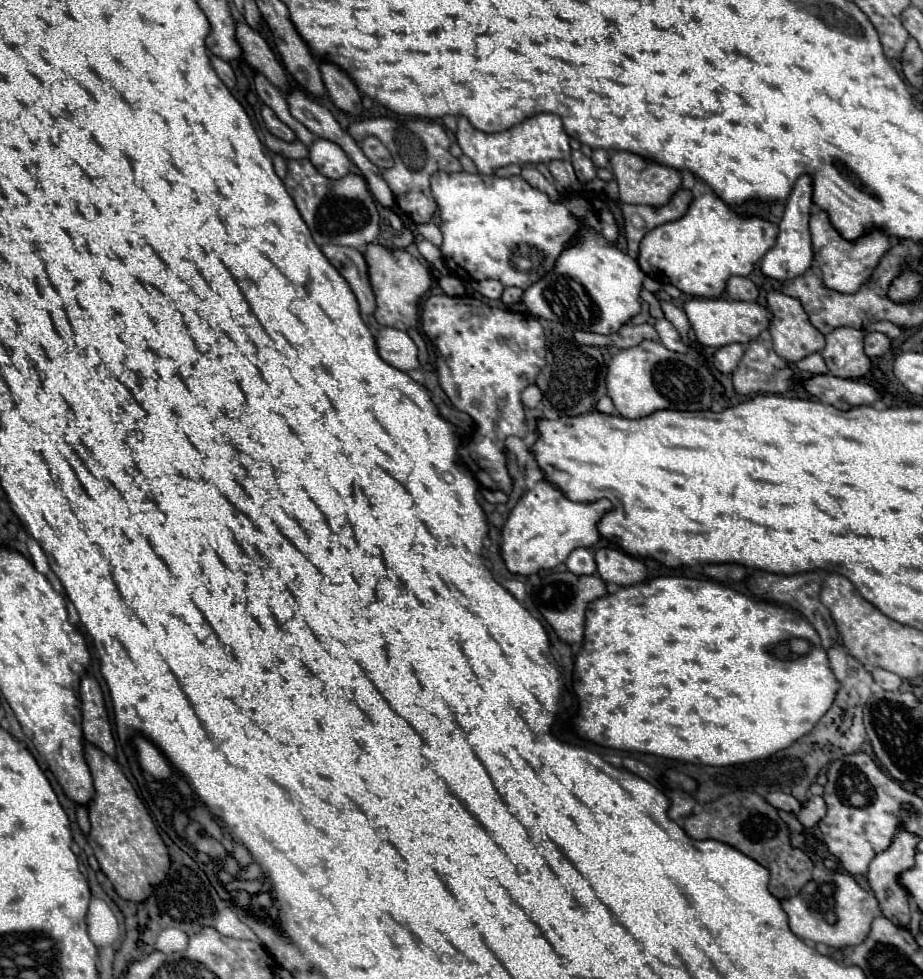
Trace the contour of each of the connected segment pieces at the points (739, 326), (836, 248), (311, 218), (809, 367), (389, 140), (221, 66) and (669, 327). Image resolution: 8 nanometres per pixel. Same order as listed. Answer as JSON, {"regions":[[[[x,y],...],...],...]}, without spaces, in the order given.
{"regions":[[[[688,299],[684,303],[684,313],[696,333],[696,341],[704,347],[714,349],[730,343],[748,345],[770,325],[770,311],[758,303],[742,303],[728,299]]],[[[818,207],[810,209],[810,235],[812,235],[814,261],[822,269],[824,287],[828,287],[832,291],[838,291],[838,293],[856,293],[860,289],[860,285],[866,281],[866,277],[870,277],[874,265],[878,265],[880,257],[890,247],[890,239],[878,229],[860,237],[858,241],[842,239],[836,233],[836,229],[830,225],[826,213],[822,213],[822,209],[818,209]]],[[[288,159],[286,163],[288,173],[284,177],[284,185],[288,193],[294,197],[302,219],[306,221],[314,241],[320,247],[326,243],[334,243],[364,251],[366,245],[378,237],[380,213],[362,175],[348,173],[344,179],[332,181],[328,177],[322,177],[308,159]]],[[[818,353],[804,357],[802,361],[796,363],[796,367],[798,367],[800,371],[812,373],[812,375],[826,375],[826,373],[828,373],[828,369],[826,369],[826,365],[824,365],[824,361],[822,361],[822,357],[820,357]]],[[[370,117],[356,121],[348,127],[352,139],[362,141],[364,137],[378,137],[390,151],[394,165],[384,169],[380,177],[388,183],[398,207],[418,225],[430,221],[436,211],[436,201],[430,193],[430,175],[434,171],[462,171],[458,159],[450,153],[450,139],[440,123],[422,121],[422,119],[390,119],[390,117]]],[[[210,55],[210,61],[212,61],[212,67],[218,73],[218,77],[224,81],[224,85],[232,89],[236,85],[236,75],[234,75],[232,67],[226,61],[222,61],[220,57],[214,57],[214,55]]],[[[660,319],[660,321],[654,325],[654,329],[658,331],[658,337],[660,337],[660,341],[662,341],[662,345],[664,345],[666,349],[678,351],[678,353],[686,353],[686,345],[682,343],[676,327],[674,327],[670,321]]]]}

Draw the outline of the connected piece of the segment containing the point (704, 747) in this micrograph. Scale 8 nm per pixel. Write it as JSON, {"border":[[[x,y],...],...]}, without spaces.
{"border":[[[663,576],[622,587],[618,593],[608,593],[588,605],[586,611],[586,631],[584,631],[584,647],[574,663],[574,691],[578,697],[588,697],[580,701],[580,713],[574,719],[576,733],[584,739],[590,739],[602,747],[622,749],[622,751],[638,751],[662,755],[668,759],[688,761],[696,765],[712,765],[726,767],[738,763],[760,761],[776,751],[788,749],[794,741],[804,737],[814,729],[814,725],[826,715],[832,707],[834,697],[840,689],[838,679],[830,669],[830,661],[826,649],[820,643],[816,629],[798,613],[786,611],[772,603],[756,603],[746,595],[734,591],[732,587],[724,587],[718,581],[710,579],[692,579],[681,576]]]}

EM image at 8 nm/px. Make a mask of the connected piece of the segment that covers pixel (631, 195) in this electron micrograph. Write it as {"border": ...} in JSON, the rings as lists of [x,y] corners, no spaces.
{"border":[[[614,151],[610,157],[610,165],[612,165],[612,173],[614,173],[616,183],[618,183],[618,193],[620,193],[622,203],[662,207],[662,205],[670,203],[672,195],[680,187],[680,171],[652,163],[652,161],[646,161],[634,153]]]}

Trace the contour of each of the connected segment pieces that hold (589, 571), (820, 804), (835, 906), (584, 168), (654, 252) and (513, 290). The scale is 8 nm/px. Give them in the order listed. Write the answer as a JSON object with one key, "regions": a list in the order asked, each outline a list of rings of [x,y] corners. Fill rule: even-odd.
{"regions":[[[[574,549],[566,559],[566,567],[574,575],[594,575],[596,573],[596,563],[588,549]]],[[[810,797],[806,807],[798,813],[798,819],[804,823],[804,827],[814,827],[824,815],[826,815],[824,799],[822,797]]],[[[830,873],[824,881],[806,883],[796,897],[782,899],[782,907],[788,913],[790,929],[794,935],[830,947],[862,943],[870,931],[872,921],[880,915],[876,895],[872,891],[862,889],[848,873]]],[[[572,151],[572,165],[574,165],[578,181],[586,183],[596,177],[596,169],[594,169],[592,161],[586,155],[582,155],[582,151]]],[[[714,193],[700,195],[692,201],[688,213],[658,229],[646,233],[640,241],[638,265],[640,269],[660,281],[678,287],[692,297],[720,297],[726,281],[732,275],[750,275],[754,265],[774,247],[778,227],[762,219],[742,219],[730,207],[714,197]]],[[[506,287],[504,289],[504,293],[502,293],[502,303],[504,305],[512,305],[512,303],[518,303],[520,301],[520,297],[522,297],[522,289],[518,289],[518,287]]]]}

